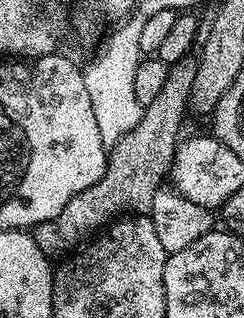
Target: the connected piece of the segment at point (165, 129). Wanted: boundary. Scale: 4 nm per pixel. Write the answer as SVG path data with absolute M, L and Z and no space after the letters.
M183 55L177 58L170 65L164 88L156 94L156 99L152 99L152 103L144 106L140 123L136 123L136 127L132 127L132 131L128 131L128 135L121 137L109 150L102 178L82 193L75 193L53 221L33 226L32 236L36 247L40 247L47 257L58 259L69 254L75 247L81 246L84 239L97 234L123 215L149 214L152 199L163 188L162 180L167 180L174 152L180 144L178 132L186 117L197 66L197 56Z

